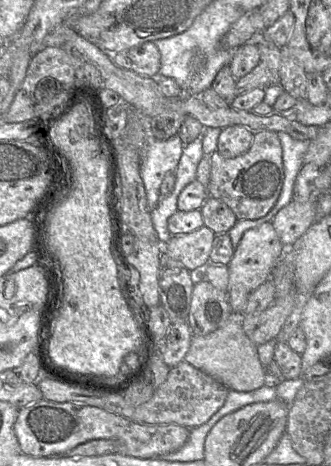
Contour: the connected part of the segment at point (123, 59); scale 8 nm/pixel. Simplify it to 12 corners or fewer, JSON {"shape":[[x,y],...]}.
{"shape":[[152,41],[110,55],[124,69],[158,78],[160,52]]}

